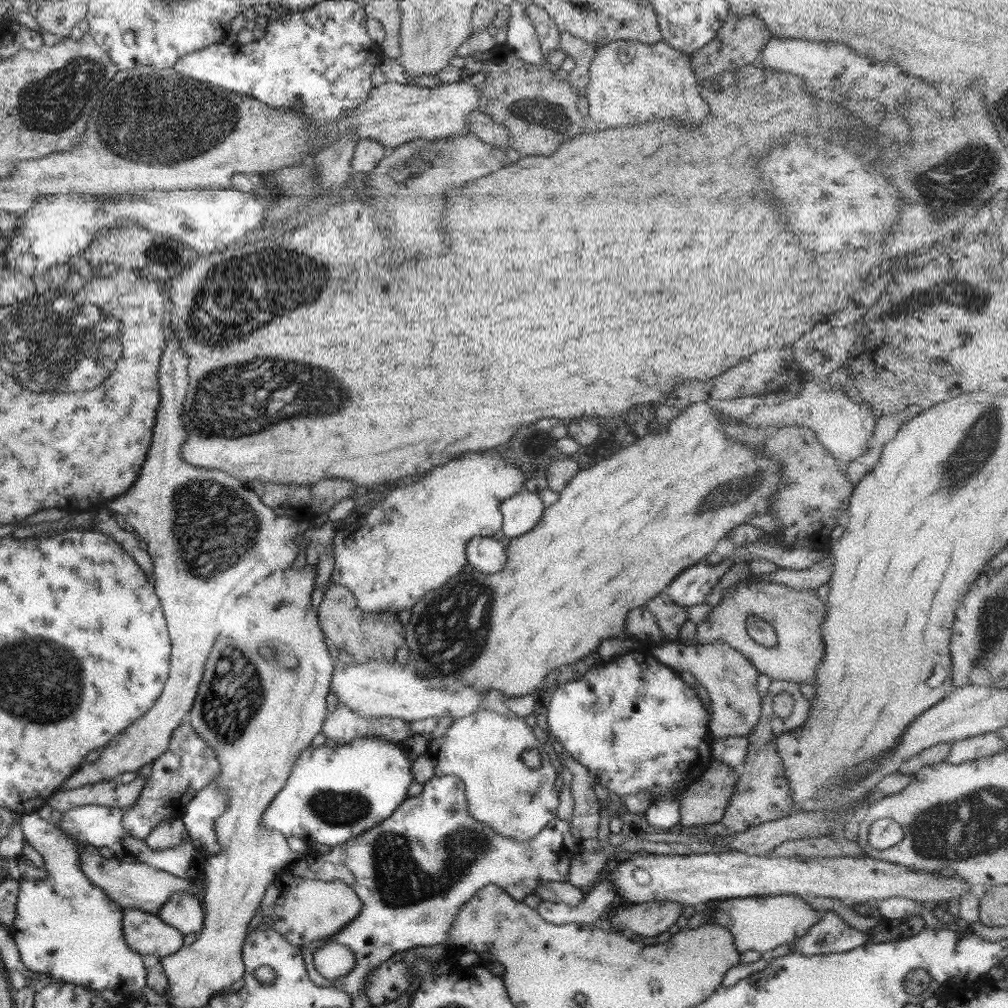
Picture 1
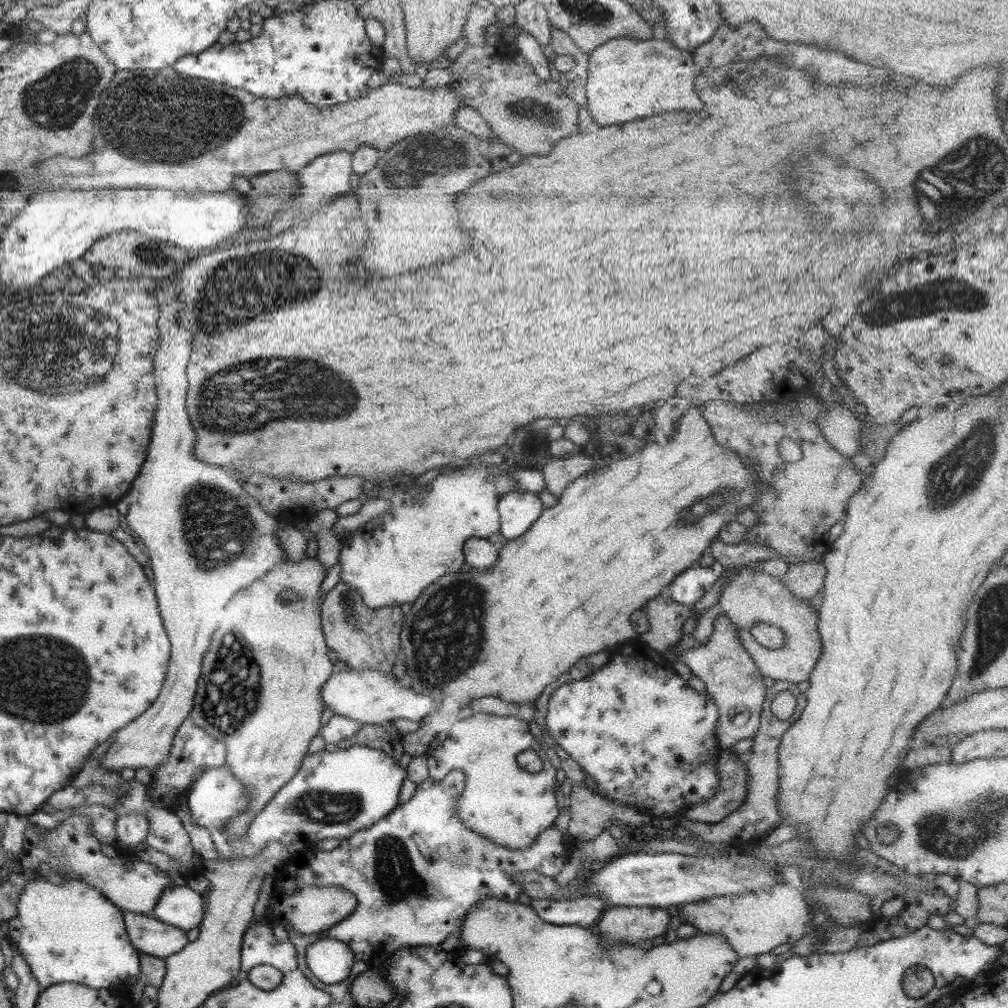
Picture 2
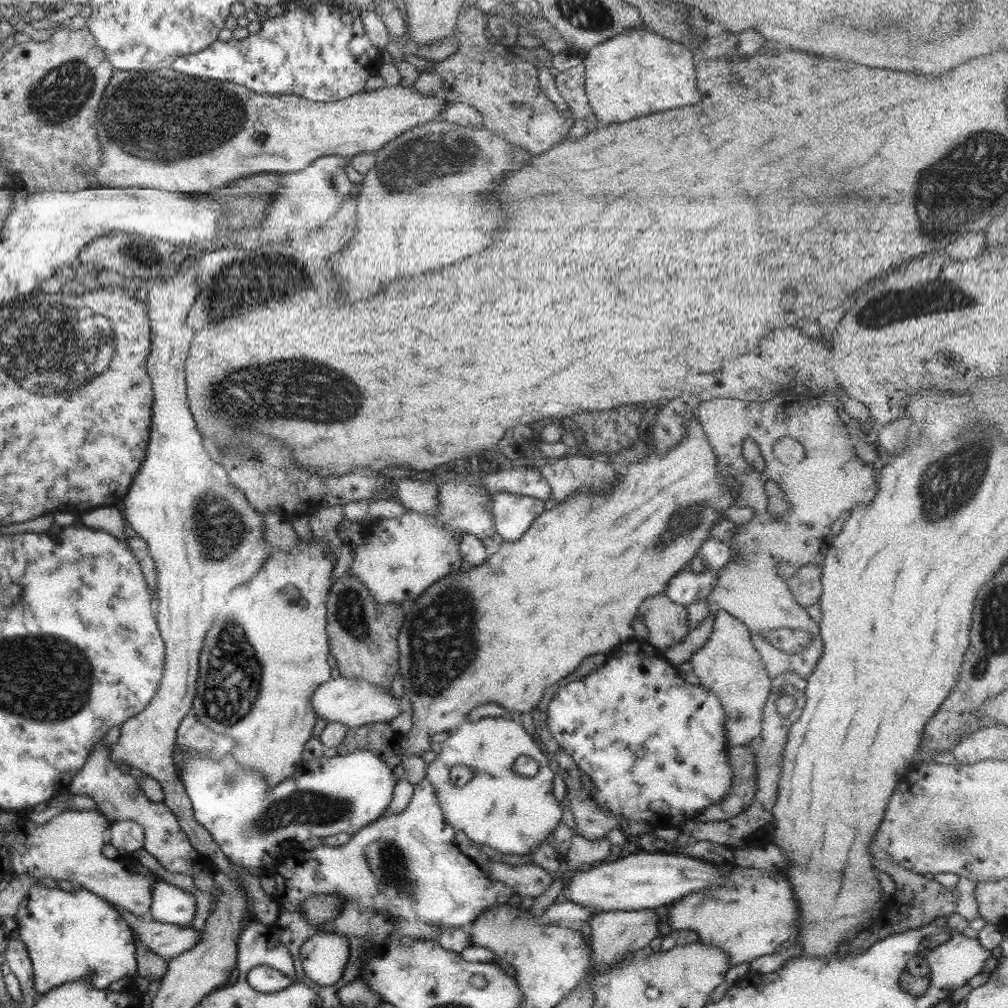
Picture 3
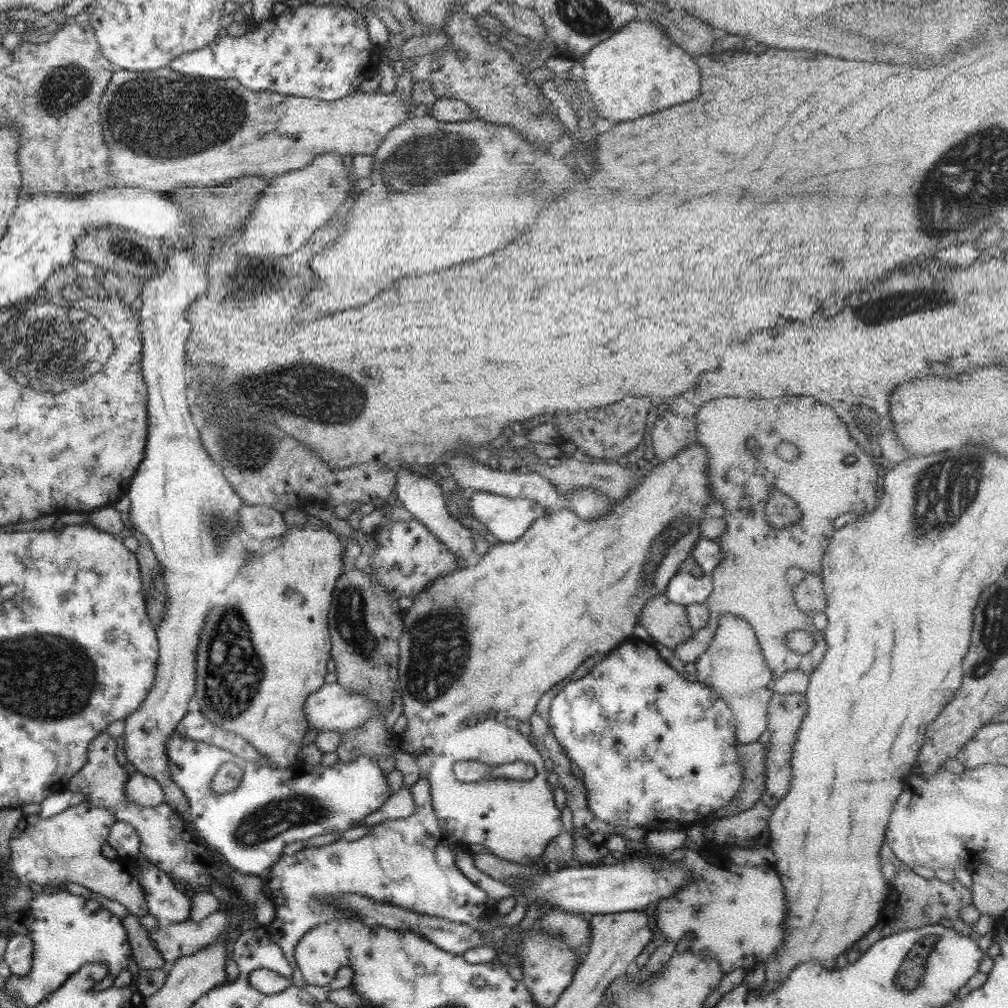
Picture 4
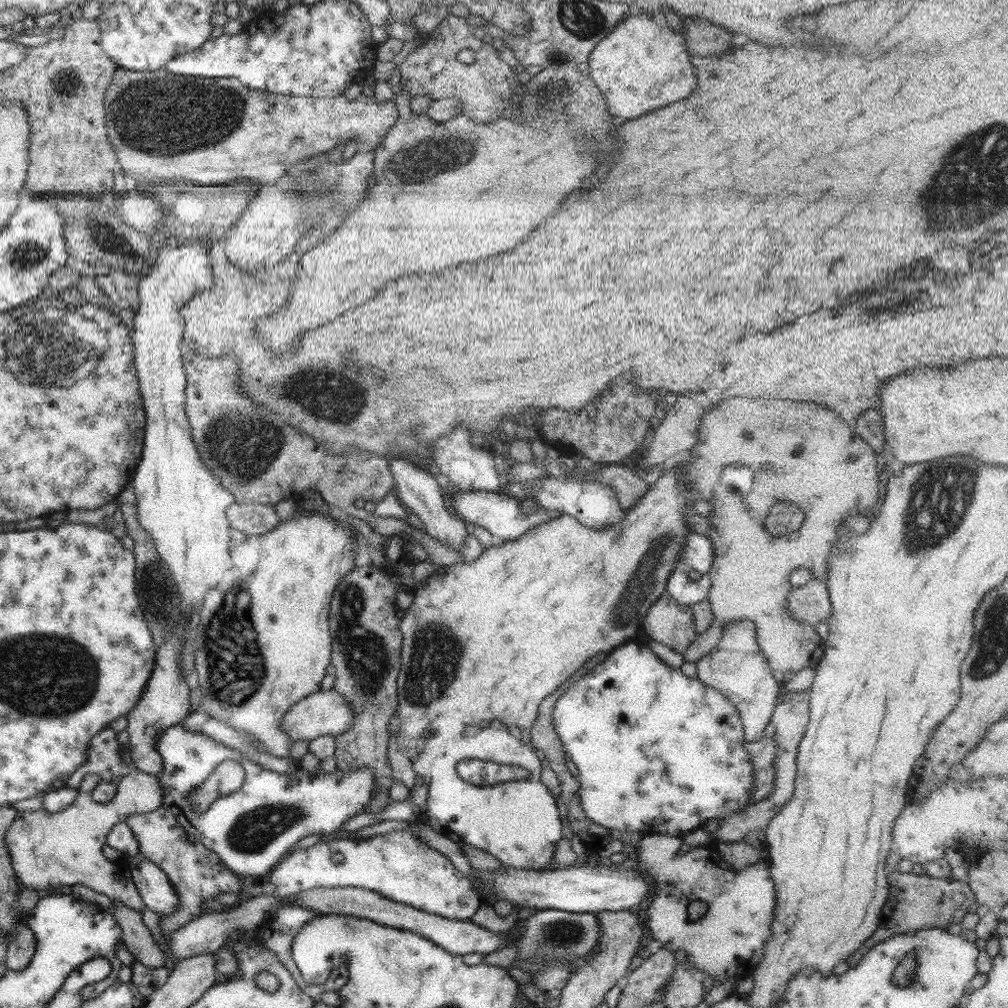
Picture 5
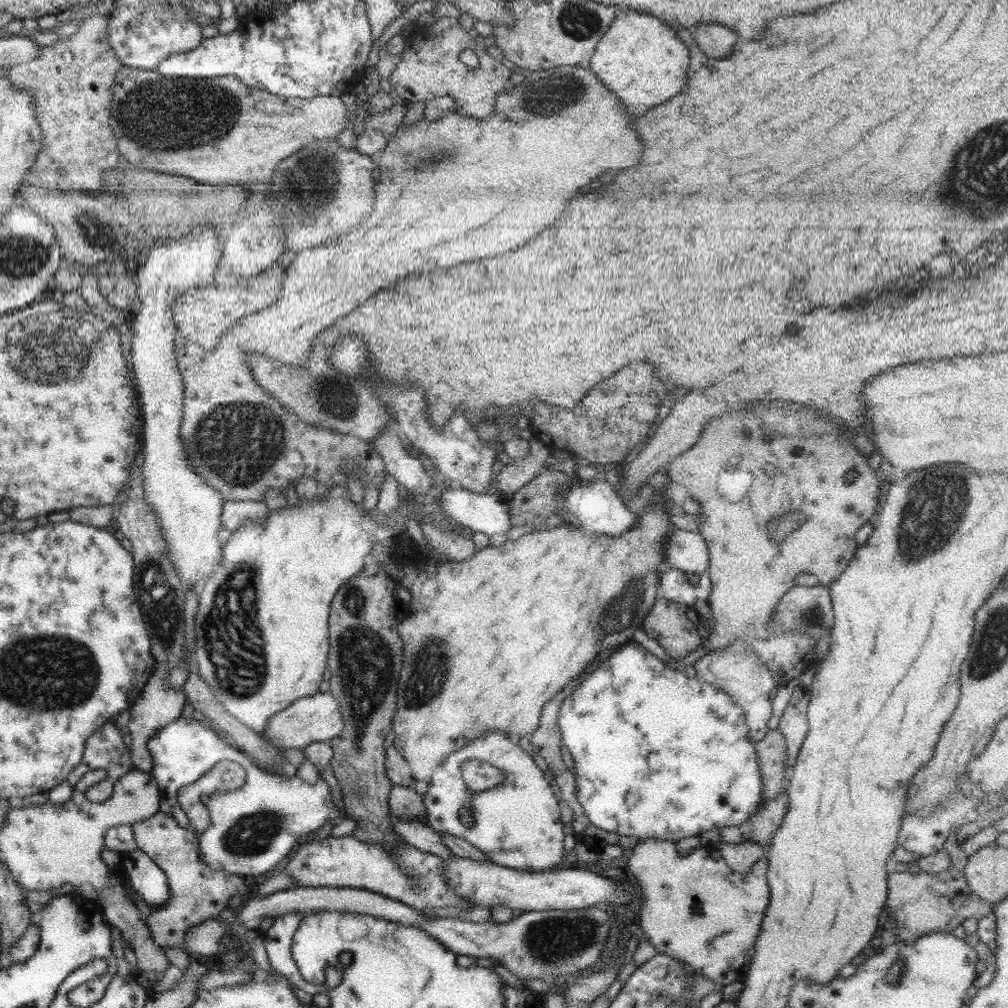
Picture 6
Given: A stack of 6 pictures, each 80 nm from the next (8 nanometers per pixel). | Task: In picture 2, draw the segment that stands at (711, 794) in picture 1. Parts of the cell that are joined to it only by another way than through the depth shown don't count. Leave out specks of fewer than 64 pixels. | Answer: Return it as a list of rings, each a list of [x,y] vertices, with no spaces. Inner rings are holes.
[[[723,749],[717,760],[719,787],[710,799],[688,805],[682,815],[690,820],[703,823],[717,823],[724,820],[744,803],[747,792],[748,771],[745,761],[741,761],[732,751]]]

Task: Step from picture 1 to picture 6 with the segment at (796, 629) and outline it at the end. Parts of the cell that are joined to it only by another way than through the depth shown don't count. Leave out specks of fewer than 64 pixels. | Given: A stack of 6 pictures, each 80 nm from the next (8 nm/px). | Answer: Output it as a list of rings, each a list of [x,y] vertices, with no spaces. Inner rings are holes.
[[[761,401],[755,402],[754,405],[760,405],[761,407],[766,407],[768,404],[772,404],[774,408],[786,408],[784,412],[790,411],[793,413],[808,413],[810,416],[818,414],[820,417],[826,417],[831,420],[831,424],[834,422],[836,428],[848,428],[848,430],[841,430],[843,433],[840,434],[840,437],[833,442],[824,441],[824,438],[820,434],[812,434],[808,437],[802,438],[788,438],[788,436],[782,436],[782,438],[766,438],[767,432],[765,432],[762,419],[759,416],[753,414],[753,410],[737,410],[738,414],[734,416],[721,416],[720,418],[711,418],[712,422],[707,424],[707,427],[701,431],[699,439],[696,441],[696,444],[689,448],[686,452],[683,452],[680,455],[680,458],[675,463],[670,463],[665,467],[664,473],[668,476],[670,482],[681,483],[682,486],[686,487],[690,493],[690,496],[698,501],[700,506],[700,512],[697,514],[699,516],[699,530],[701,538],[704,538],[706,541],[707,547],[709,548],[709,567],[708,567],[708,576],[711,578],[713,592],[707,598],[708,604],[710,605],[713,617],[711,618],[711,628],[712,633],[708,637],[708,641],[700,645],[706,647],[709,651],[716,651],[741,640],[742,642],[747,642],[748,646],[762,659],[762,662],[766,662],[766,666],[772,672],[774,680],[777,681],[779,688],[785,687],[785,685],[796,678],[800,678],[800,675],[804,673],[807,669],[808,662],[804,661],[804,658],[808,652],[815,652],[816,655],[816,644],[818,640],[814,640],[811,636],[807,634],[802,634],[801,632],[775,632],[771,630],[769,626],[769,620],[771,614],[773,613],[774,607],[777,602],[780,602],[780,599],[785,595],[795,584],[796,576],[802,574],[802,572],[807,572],[808,574],[814,574],[817,576],[819,582],[822,585],[829,585],[833,580],[836,580],[840,573],[843,571],[843,568],[846,568],[846,565],[852,560],[852,555],[857,547],[857,541],[855,540],[856,531],[859,527],[864,526],[869,521],[874,521],[874,515],[876,513],[876,506],[878,506],[878,494],[880,494],[878,488],[878,479],[876,479],[876,472],[870,468],[868,464],[868,458],[865,458],[863,455],[858,453],[858,449],[855,446],[852,446],[852,430],[845,424],[842,423],[842,420],[839,420],[836,416],[830,415],[830,412],[817,412],[813,408],[807,408],[803,404],[796,404],[790,402],[774,402],[770,401]],[[726,472],[746,472],[746,476],[750,476],[750,480],[746,480],[746,476],[742,476],[742,484],[738,484],[738,496],[734,496],[734,484],[726,484],[726,492],[722,492],[722,485],[725,481]],[[787,512],[797,512],[801,513],[802,517],[805,517],[805,521],[802,524],[798,525],[798,528],[791,530],[790,533],[782,540],[782,543],[774,544],[770,539],[770,528],[768,523],[771,519],[774,519],[775,516],[784,516]]]

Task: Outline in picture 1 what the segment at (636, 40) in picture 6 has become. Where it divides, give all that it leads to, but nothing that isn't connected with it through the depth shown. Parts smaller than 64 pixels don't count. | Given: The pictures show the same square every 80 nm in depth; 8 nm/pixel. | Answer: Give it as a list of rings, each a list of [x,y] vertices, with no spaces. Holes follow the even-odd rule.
[[[615,40],[596,48],[590,63],[585,93],[589,104],[588,118],[599,131],[654,119],[678,118],[684,124],[702,124],[709,106],[699,95],[699,84],[691,67],[690,54],[672,48],[662,40],[654,44]]]

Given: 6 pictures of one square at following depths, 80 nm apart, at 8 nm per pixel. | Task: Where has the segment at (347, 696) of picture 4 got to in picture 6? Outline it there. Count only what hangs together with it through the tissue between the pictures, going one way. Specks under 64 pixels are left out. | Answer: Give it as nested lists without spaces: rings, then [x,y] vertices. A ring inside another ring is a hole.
[[[320,691],[313,696],[304,696],[296,700],[288,708],[273,715],[264,730],[264,738],[275,747],[281,746],[284,750],[303,750],[312,742],[329,741],[339,736],[344,726],[338,701],[329,693],[322,694]]]

